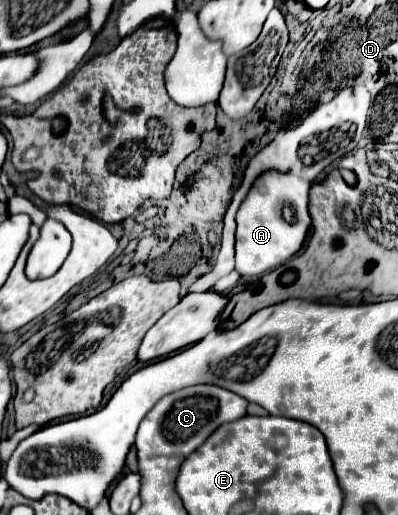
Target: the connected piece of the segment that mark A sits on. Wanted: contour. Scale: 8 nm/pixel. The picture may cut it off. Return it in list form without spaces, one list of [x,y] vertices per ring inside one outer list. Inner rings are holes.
[[[266,172],[254,182],[236,214],[236,272],[240,276],[262,276],[266,272],[272,272],[300,250],[310,226],[304,194],[308,190],[310,182],[278,172]],[[288,194],[294,194],[294,222],[288,222],[282,212],[284,206],[290,204]]]

